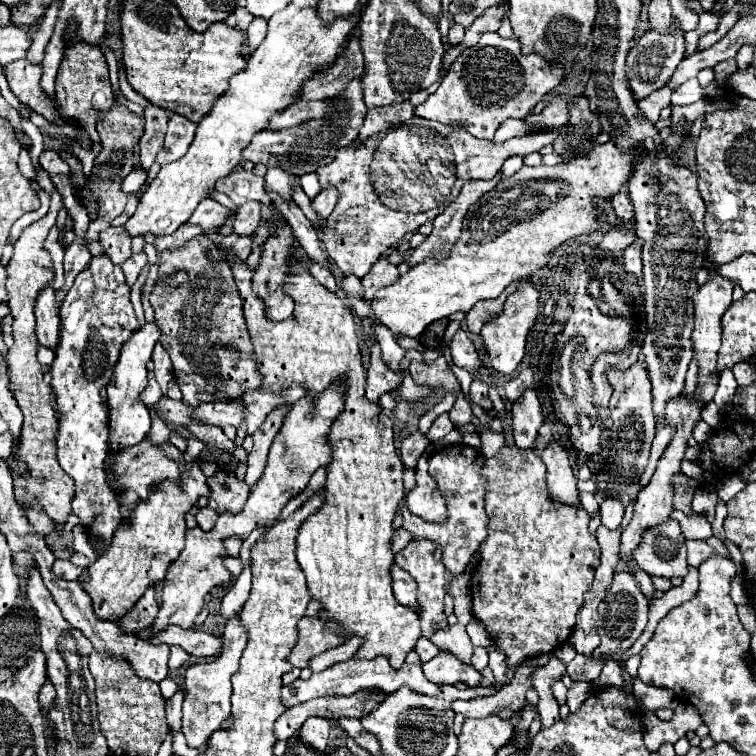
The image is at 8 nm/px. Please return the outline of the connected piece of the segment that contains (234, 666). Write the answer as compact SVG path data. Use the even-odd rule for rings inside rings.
M234 618L226 622L226 630L222 636L222 652L206 664L190 664L186 668L186 696L182 706L182 734L190 748L200 748L208 736L222 726L224 720L230 718L230 696L232 696L232 674L238 670L242 650L246 646L246 632L240 626L240 620Z

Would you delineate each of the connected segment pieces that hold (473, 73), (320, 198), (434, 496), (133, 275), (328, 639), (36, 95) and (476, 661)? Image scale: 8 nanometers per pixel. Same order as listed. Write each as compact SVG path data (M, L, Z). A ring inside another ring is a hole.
M486 32L474 48L466 48L446 72L442 84L428 100L416 106L414 114L442 124L462 124L472 136L492 140L506 118L528 118L540 98L562 78L562 68L554 68L538 54L524 56L516 38L502 38Z
M328 188L328 190L322 190L314 200L312 200L312 208L316 210L316 214L326 220L332 212L332 208L336 206L336 200L338 200L338 192L334 188Z
M434 444L426 448L416 466L416 486L406 492L404 504L412 514L422 516L426 522L444 522L446 520L446 502L438 494L436 482L428 474L428 458L432 456Z
M140 252L140 254L132 254L132 256L122 264L122 272L124 272L124 276L126 276L128 286L132 286L132 284L136 282L136 278L138 278L138 274L140 274L140 270L142 270L142 266L144 266L146 262L148 262L146 254Z
M318 616L302 618L298 622L298 642L292 648L288 660L292 666L304 668L312 656L318 656L338 644L342 644L344 638L328 628L318 620Z
M16 60L14 64L4 66L4 74L8 78L12 94L38 114L42 114L50 122L60 124L60 114L56 110L56 102L52 102L40 88L42 70L28 60Z
M482 646L474 648L474 654L472 654L472 666L474 666L478 672L482 672L482 670L488 666L488 650L486 650L486 648L482 648Z

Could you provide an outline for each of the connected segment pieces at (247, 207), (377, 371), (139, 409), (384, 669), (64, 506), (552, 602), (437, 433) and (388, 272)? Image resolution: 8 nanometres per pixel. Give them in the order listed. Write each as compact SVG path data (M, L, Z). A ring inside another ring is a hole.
M246 202L234 214L234 232L238 236L252 236L262 220L262 208L258 202Z
M374 342L370 348L370 360L368 360L368 380L366 380L366 396L372 402L378 402L378 398L398 386L398 376L392 374L384 362L378 344Z
M146 322L140 330L130 334L130 340L126 344L122 344L122 352L120 352L120 360L114 366L114 374L110 378L110 384L106 386L108 390L108 406L110 406L110 454L106 458L106 466L108 460L112 456L112 452L118 452L126 446L138 444L144 440L144 436L150 430L150 414L148 408L138 400L138 394L146 388L148 384L148 376L146 376L146 364L152 358L152 348L154 344L160 340L160 328L156 322Z
M378 656L374 660L348 660L348 662L340 662L330 666L328 670L320 672L320 674L312 674L308 680L294 680L292 684L282 686L282 704L284 706L296 706L302 702L308 702L312 698L320 698L320 696L350 696L358 690L372 690L372 688L380 688L386 694L396 692L398 688L408 686L414 692L422 692L426 696L440 696L442 688L434 682L430 682L422 668L416 664L404 664L400 670L394 670L386 658Z
M58 192L52 194L52 204L48 214L30 224L20 238L14 244L14 254L6 266L8 280L6 280L6 290L8 290L8 306L10 314L14 316L12 328L14 328L14 346L8 350L8 376L10 382L14 384L14 398L24 412L24 424L22 424L22 440L18 448L18 460L20 466L16 468L14 474L22 474L24 478L14 478L14 492L16 500L20 506L32 504L38 500L44 508L44 512L58 524L58 530L62 530L68 514L72 512L70 500L74 496L74 480L66 476L66 472L60 468L56 460L56 432L58 432L58 414L54 406L54 392L52 386L46 386L44 374L40 370L40 362L36 360L36 332L34 332L34 300L38 292L52 282L54 278L54 268L52 268L52 258L44 250L42 242L48 234L48 230L56 224L56 214L62 208L62 196Z
M504 446L504 448L498 450L498 454L494 458L486 460L482 476L488 480L486 512L490 516L490 530L488 530L488 538L480 546L482 562L476 566L474 574L472 574L472 588L470 588L470 594L472 594L472 614L478 620L484 622L484 626L486 626L486 630L488 630L494 646L498 646L500 650L504 650L504 654L506 654L506 666L512 668L512 666L516 666L516 664L520 664L520 662L524 662L528 658L534 658L534 656L540 656L540 654L548 654L548 652L556 650L558 646L562 646L568 640L568 636L574 630L576 614L578 614L578 610L584 604L584 594L590 590L590 584L594 582L594 568L598 566L600 552L598 552L596 538L588 532L590 516L582 508L572 508L572 506L560 504L560 502L556 502L556 500L552 500L548 496L548 490L546 490L546 468L544 468L544 462L534 454L534 450L518 450L516 446L514 448Z
M440 414L440 416L434 420L434 424L430 426L430 430L428 430L426 436L428 436L430 442L438 442L438 440L444 438L452 428L454 428L454 424L450 422L448 414Z
M380 258L374 268L362 278L362 284L364 284L364 298L366 300L372 300L374 298L374 292L380 290L380 288L386 288L388 282L394 282L398 280L398 268L388 264L386 258Z

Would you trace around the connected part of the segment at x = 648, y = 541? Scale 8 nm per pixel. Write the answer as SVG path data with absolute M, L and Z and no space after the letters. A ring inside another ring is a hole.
M674 518L646 530L642 534L642 544L633 551L633 557L650 576L684 578L688 574L684 536Z

